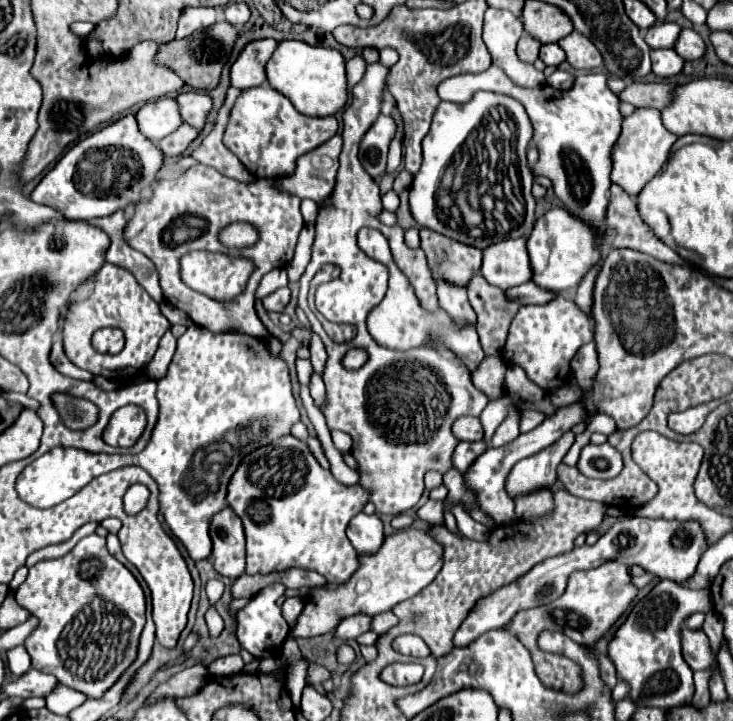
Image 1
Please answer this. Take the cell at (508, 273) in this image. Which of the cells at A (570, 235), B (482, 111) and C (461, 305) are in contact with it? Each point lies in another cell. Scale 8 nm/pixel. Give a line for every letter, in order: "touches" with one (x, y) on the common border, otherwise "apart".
A: touches (529, 258)
B: touches (505, 239)
C: apart

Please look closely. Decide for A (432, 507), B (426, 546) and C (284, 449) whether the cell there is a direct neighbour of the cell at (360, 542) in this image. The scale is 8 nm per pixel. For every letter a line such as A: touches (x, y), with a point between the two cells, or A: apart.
A: apart
B: touches (377, 550)
C: touches (348, 537)

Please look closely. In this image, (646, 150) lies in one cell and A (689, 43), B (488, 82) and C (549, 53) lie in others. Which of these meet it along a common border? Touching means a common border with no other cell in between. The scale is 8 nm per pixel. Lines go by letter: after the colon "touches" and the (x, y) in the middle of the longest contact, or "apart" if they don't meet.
A: apart
B: touches (613, 148)
C: apart

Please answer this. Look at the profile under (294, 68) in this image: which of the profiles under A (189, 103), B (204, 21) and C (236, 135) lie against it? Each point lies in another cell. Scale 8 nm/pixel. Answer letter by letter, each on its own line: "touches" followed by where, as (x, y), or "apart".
A: apart
B: apart
C: touches (293, 104)

